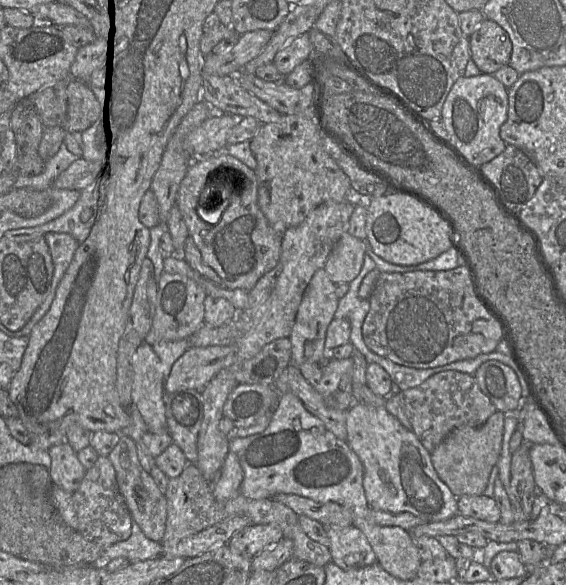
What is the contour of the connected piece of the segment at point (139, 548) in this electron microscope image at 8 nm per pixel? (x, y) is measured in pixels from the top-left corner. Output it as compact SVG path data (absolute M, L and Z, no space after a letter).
M134 521L131 525L131 535L127 540L117 542L103 551L103 560L105 561L122 557L129 563L136 563L162 556L162 544L147 538Z

